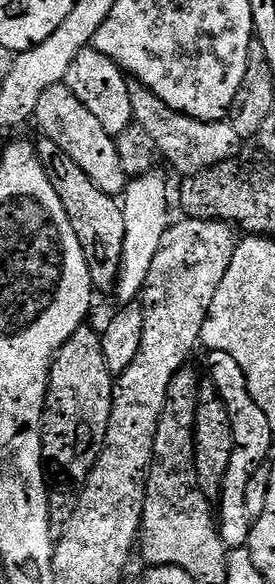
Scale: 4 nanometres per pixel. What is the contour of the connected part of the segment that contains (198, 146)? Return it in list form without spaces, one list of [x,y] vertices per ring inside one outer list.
[[[128,80],[129,103],[133,107],[134,124],[139,125],[149,135],[152,146],[163,152],[168,163],[179,172],[180,176],[199,174],[203,170],[212,169],[223,161],[238,158],[240,137],[227,119],[221,121],[198,121],[184,113],[173,111],[149,87],[140,81]]]

